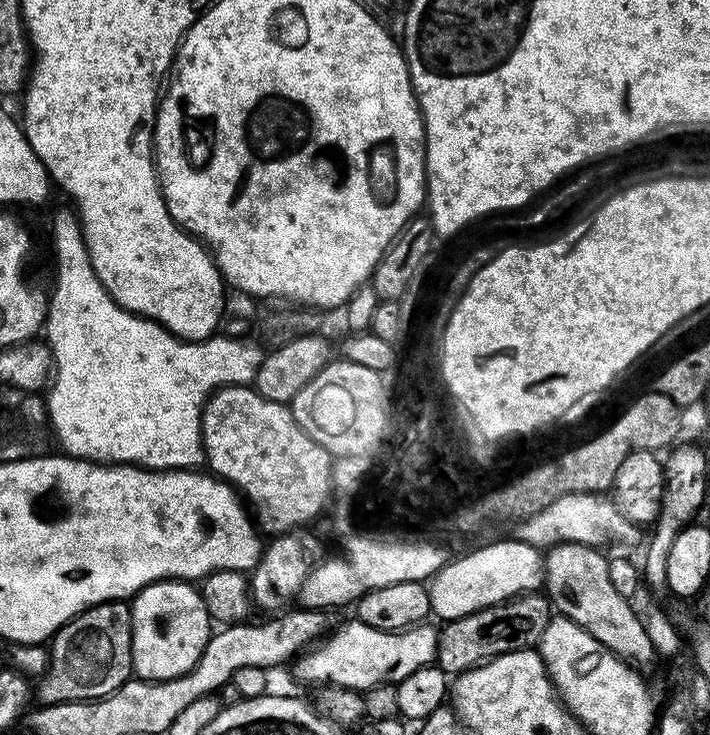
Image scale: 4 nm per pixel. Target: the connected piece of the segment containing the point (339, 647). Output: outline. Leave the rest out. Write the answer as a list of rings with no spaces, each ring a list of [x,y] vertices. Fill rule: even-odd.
[[[357,620],[337,627],[313,650],[307,651],[295,661],[295,674],[304,682],[320,682],[335,687],[365,692],[374,685],[400,683],[414,670],[427,668],[436,659],[438,638],[437,625],[432,622],[416,624],[400,632],[374,630]]]

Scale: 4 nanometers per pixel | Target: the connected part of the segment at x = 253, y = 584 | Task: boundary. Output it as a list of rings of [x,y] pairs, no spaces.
[[[306,526],[289,529],[273,537],[270,546],[263,549],[250,574],[250,595],[259,609],[261,607],[268,614],[281,611],[286,606],[285,602],[299,593],[302,582],[325,555],[321,538],[312,530]]]

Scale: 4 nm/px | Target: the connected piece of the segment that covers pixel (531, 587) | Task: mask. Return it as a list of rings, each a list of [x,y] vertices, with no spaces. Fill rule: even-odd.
[[[515,538],[494,542],[454,562],[449,561],[433,576],[428,586],[431,613],[444,622],[464,617],[527,591],[537,591],[545,583],[546,577],[543,553],[535,545]]]

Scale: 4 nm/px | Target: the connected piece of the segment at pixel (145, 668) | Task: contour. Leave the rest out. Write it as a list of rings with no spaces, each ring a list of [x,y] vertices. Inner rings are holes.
[[[159,580],[131,597],[132,670],[142,680],[174,680],[198,662],[214,631],[199,587],[182,580]]]

